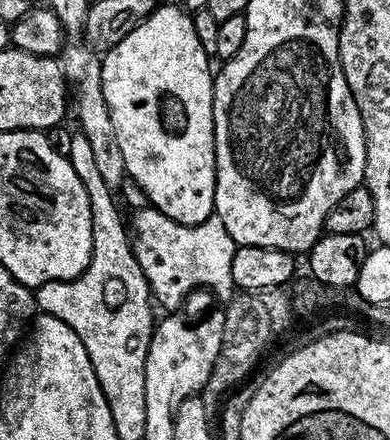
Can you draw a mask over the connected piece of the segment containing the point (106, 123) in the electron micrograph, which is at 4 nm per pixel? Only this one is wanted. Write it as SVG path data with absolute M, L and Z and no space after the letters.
M65 45L58 55L58 61L64 69L65 79L73 87L80 86L79 133L84 134L90 143L98 176L102 176L102 180L106 180L108 187L116 192L121 189L126 179L126 160L122 160L122 148L118 148L118 132L114 132L114 120L110 120L110 108L102 92L102 68L100 67L102 58L91 46L79 45Z

